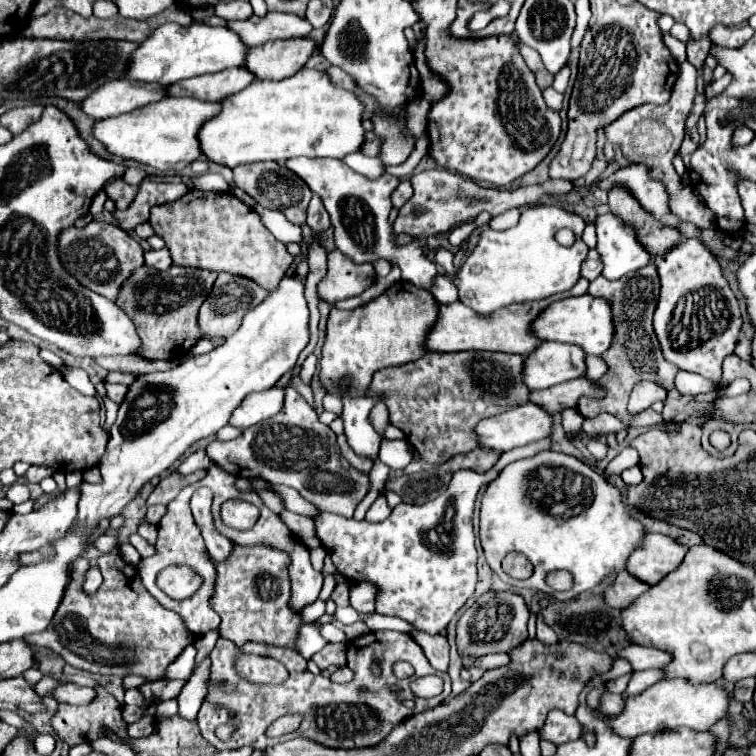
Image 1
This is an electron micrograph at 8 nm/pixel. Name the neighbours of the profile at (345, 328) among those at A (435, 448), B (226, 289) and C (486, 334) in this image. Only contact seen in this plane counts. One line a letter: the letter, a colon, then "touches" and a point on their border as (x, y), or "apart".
A: touches (392, 365)
B: apart
C: touches (430, 327)

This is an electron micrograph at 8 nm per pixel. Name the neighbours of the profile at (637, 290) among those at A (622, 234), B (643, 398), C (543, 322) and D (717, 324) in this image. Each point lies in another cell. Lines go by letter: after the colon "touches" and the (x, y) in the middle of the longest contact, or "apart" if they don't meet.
A: touches (626, 274)
B: touches (631, 393)
C: touches (611, 317)
D: touches (652, 319)

